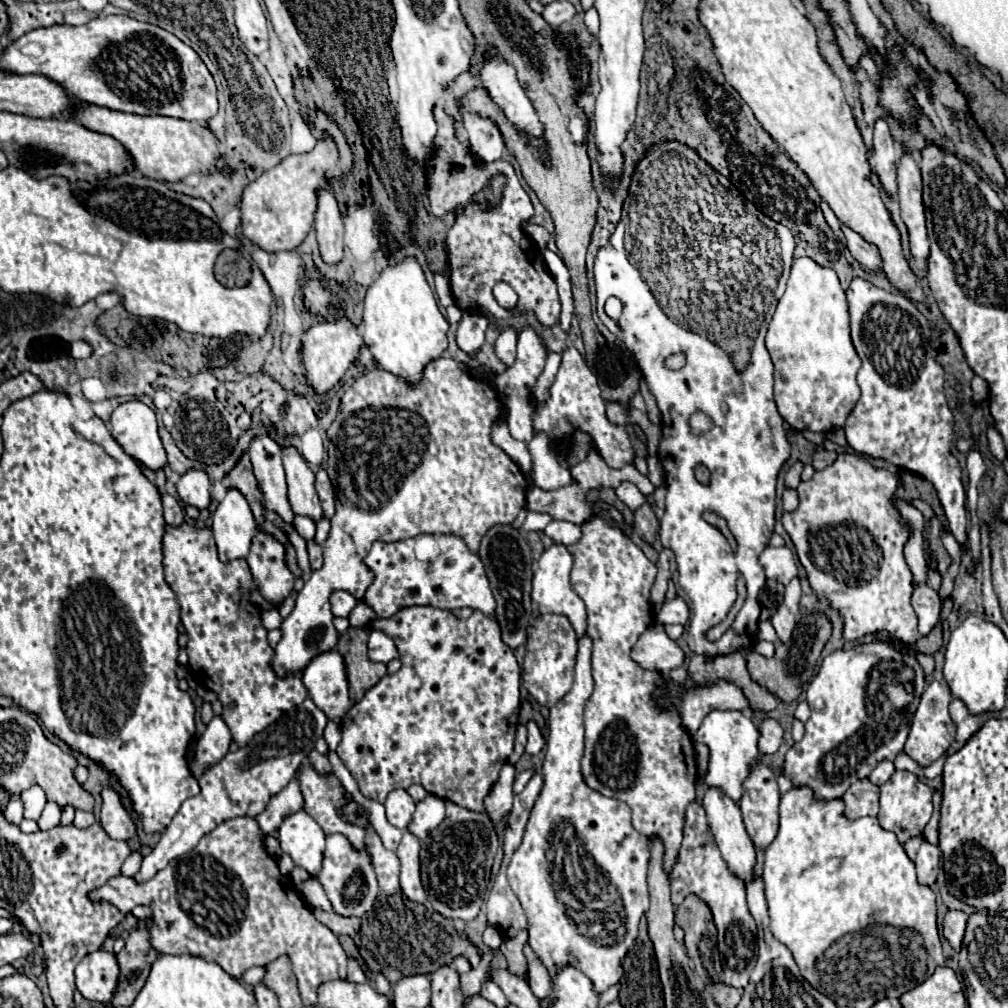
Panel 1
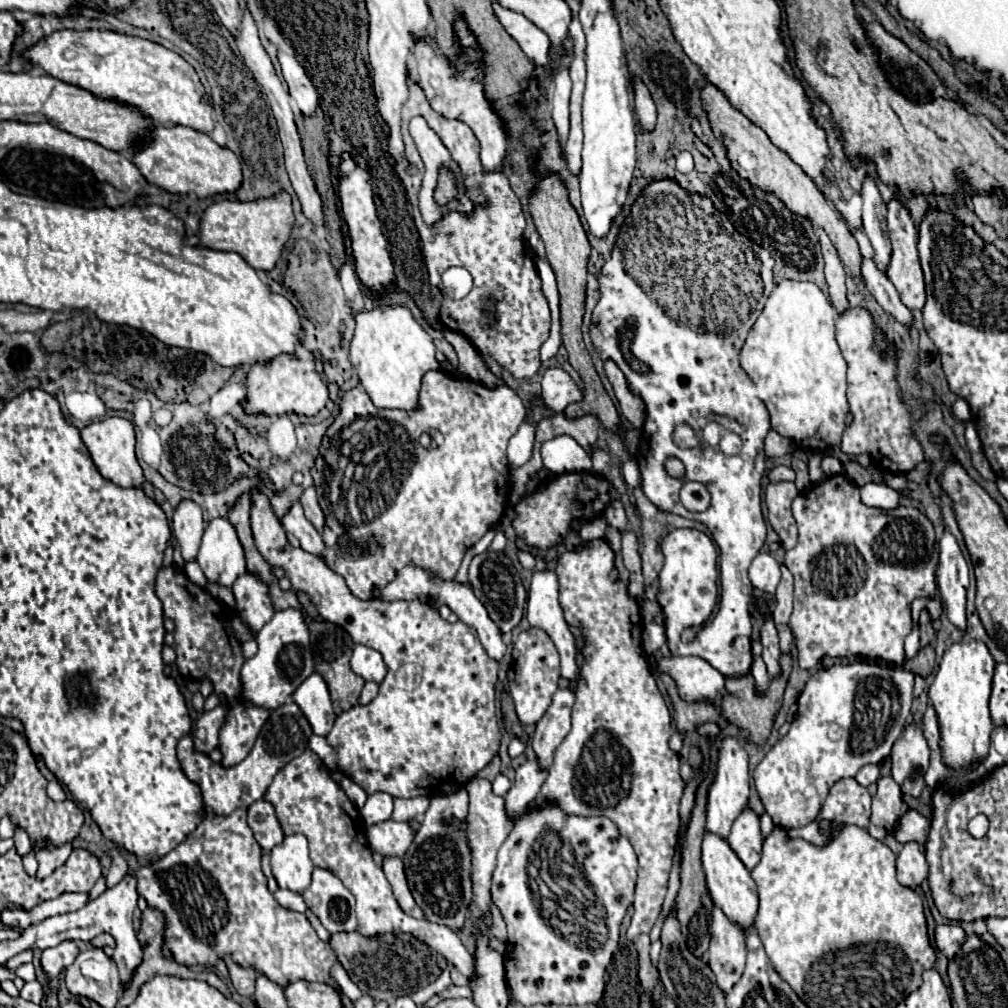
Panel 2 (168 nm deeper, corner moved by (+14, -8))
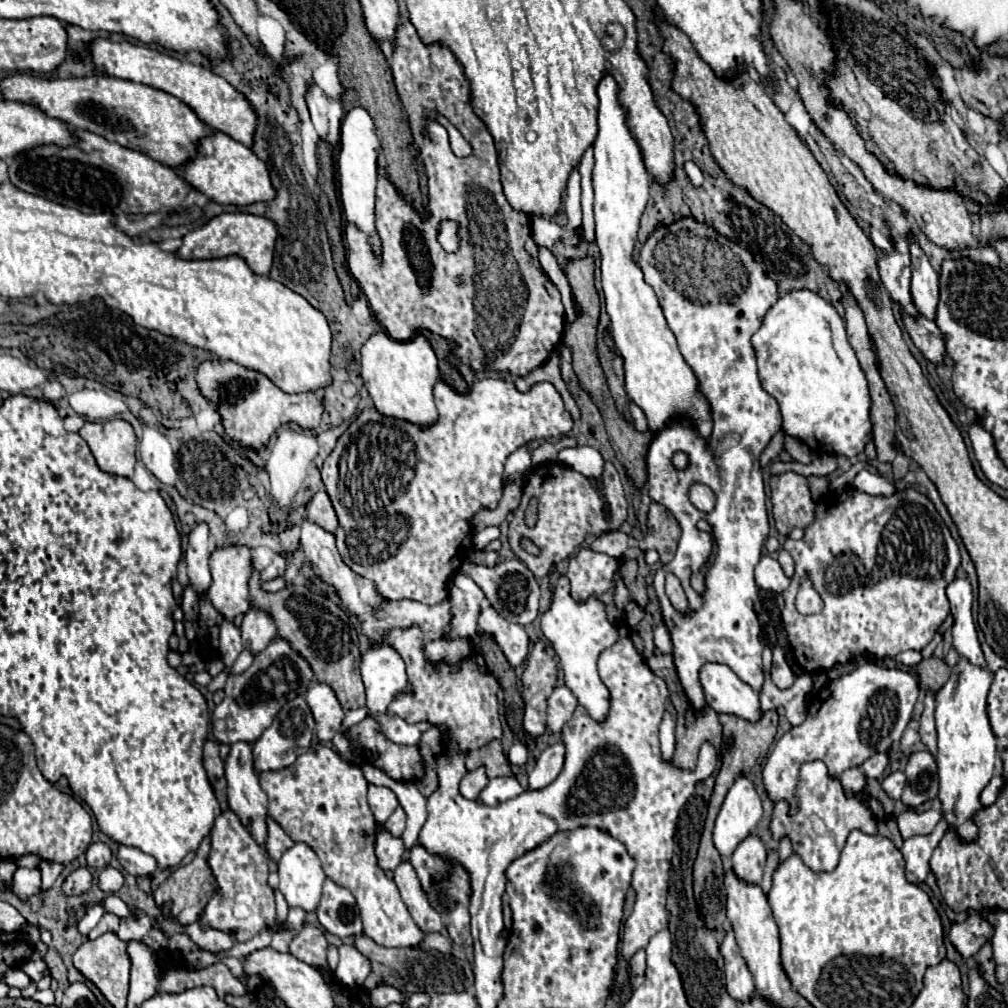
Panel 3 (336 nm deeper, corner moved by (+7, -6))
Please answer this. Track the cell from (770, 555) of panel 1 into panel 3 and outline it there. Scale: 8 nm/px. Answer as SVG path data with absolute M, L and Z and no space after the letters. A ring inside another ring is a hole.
M765 555L765 557L761 557L759 565L755 567L755 583L761 589L781 593L789 587L789 577L783 573L777 559L773 559L771 555Z

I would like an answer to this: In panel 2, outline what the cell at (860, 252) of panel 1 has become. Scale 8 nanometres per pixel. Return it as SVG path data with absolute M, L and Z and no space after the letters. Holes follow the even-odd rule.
M862 257L862 267L860 267L860 277L864 287L872 293L872 297L880 303L880 307L894 315L900 323L910 325L912 323L912 315L910 309L906 309L898 297L898 291L894 289L894 285L888 281L888 277L874 265L872 259Z

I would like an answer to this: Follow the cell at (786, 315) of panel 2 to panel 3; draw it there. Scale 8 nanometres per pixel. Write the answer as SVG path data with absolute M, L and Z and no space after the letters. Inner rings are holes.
M809 289L787 293L769 309L761 329L751 341L757 353L761 385L781 407L783 431L795 439L801 439L813 453L843 455L849 459L863 453L865 445L873 439L871 397L865 373L847 341L845 323L835 307Z

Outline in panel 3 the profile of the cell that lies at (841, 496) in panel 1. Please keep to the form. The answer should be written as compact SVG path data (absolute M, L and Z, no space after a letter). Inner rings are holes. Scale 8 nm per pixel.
M913 487L889 497L871 497L851 489L831 501L819 501L815 521L805 529L805 537L801 541L787 539L783 549L795 561L795 575L789 589L783 591L783 623L795 659L807 673L829 671L833 665L847 663L865 653L883 659L907 649L921 651L949 615L945 589L953 581L953 575L957 575L957 567L961 567L959 547L947 525L929 497ZM805 573L811 575L817 593L825 601L823 611L817 615L801 615L795 609L795 593Z

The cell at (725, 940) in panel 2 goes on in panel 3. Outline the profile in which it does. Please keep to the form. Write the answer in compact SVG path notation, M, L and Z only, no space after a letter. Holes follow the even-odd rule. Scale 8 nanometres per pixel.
M729 929L725 935L725 941L721 945L721 955L725 959L725 975L727 975L727 991L729 995L743 1003L749 1001L755 995L755 987L753 987L753 977L747 969L745 959L739 953L737 941L733 937L733 931Z

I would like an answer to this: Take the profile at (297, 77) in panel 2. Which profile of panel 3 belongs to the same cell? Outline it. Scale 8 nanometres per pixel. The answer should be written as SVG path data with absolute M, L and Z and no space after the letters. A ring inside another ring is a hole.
M311 85L307 93L307 105L311 111L311 121L323 141L327 141L331 147L339 145L341 137L341 121L343 121L343 107L333 105L327 95L319 89L319 85Z

